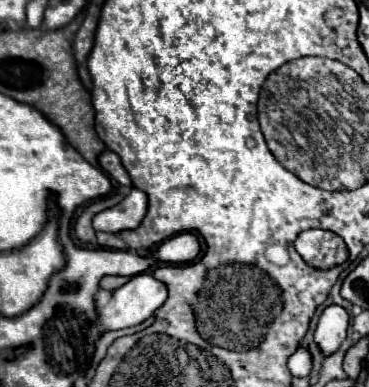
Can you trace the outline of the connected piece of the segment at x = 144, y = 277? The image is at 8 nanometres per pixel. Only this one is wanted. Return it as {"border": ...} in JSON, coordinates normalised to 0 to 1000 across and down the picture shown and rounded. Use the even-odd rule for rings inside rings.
{"border":[[[409,703],[355,713],[344,734],[306,755],[301,780],[268,801],[268,827],[290,853],[322,853],[393,832],[453,775],[453,739]]]}

